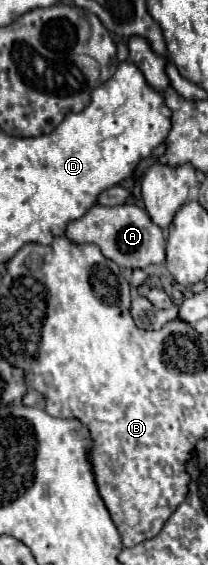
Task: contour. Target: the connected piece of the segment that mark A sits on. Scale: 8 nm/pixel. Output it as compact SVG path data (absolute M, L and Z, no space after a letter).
M93 205L81 219L69 223L65 235L73 243L95 243L99 245L101 253L115 261L119 267L127 269L145 269L153 263L161 263L165 259L165 243L161 227L157 227L149 213L137 205L115 205L115 207L101 207Z

